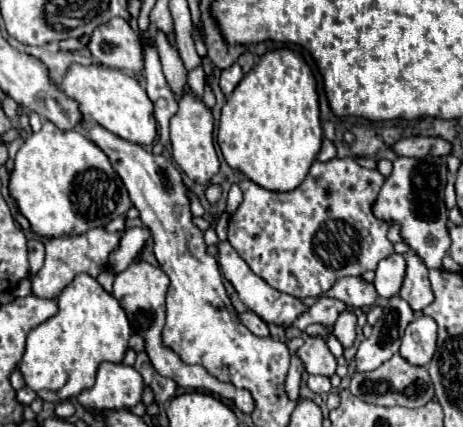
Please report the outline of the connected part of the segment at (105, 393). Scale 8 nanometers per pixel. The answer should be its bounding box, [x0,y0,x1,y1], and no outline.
[77,362,143,410]

